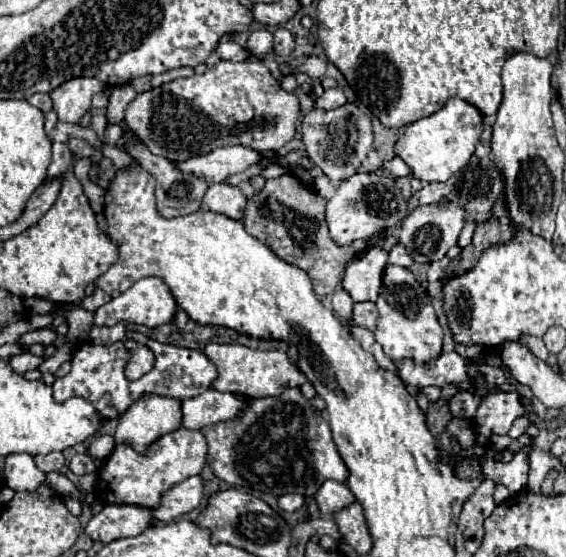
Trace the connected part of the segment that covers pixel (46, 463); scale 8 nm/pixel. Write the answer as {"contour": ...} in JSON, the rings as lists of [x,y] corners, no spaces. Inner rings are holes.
{"contour":[[[50,452],[50,454],[34,456],[34,462],[42,472],[60,472],[64,462],[66,462],[66,458],[64,458],[62,452]]]}

